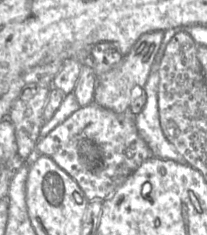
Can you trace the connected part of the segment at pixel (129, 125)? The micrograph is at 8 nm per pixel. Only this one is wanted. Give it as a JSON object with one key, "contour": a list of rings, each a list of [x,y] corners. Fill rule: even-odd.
{"contour":[[[94,102],[80,107],[63,123],[56,126],[49,134],[40,139],[36,151],[45,155],[66,171],[80,186],[88,201],[104,201],[114,194],[127,179],[153,154],[147,143],[139,135],[135,125],[135,116],[129,112],[115,113]]]}

